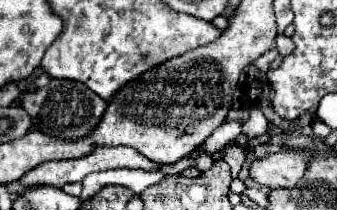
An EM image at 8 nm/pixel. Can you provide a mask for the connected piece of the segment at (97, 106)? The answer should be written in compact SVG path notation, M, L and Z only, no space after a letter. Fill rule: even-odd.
M52 78L48 86L36 88L32 92L24 92L20 96L20 104L30 114L32 126L36 130L42 130L48 136L66 138L66 140L78 140L90 134L106 110L106 102L98 94L94 94L88 86L84 86L82 82L62 80L62 78L58 80Z

